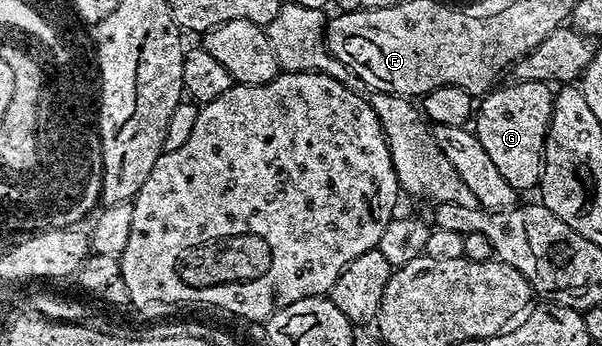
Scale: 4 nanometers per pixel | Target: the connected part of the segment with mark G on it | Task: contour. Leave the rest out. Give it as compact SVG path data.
M514 80L511 83L511 86L494 88L499 90L491 89L481 99L472 129L480 144L484 144L484 152L488 152L492 164L496 164L500 176L508 180L511 188L519 192L533 191L541 180L545 138L553 115L555 91L545 82Z

